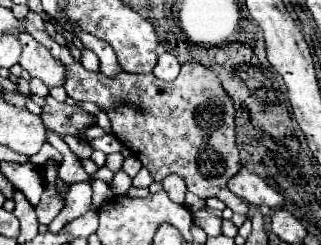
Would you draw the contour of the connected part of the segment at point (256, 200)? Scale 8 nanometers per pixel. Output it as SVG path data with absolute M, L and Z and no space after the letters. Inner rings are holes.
M240 169L230 181L228 181L228 189L238 195L240 199L244 199L250 205L268 205L268 207L282 207L284 205L284 197L274 191L270 185L266 185L266 181L248 171L248 169Z

